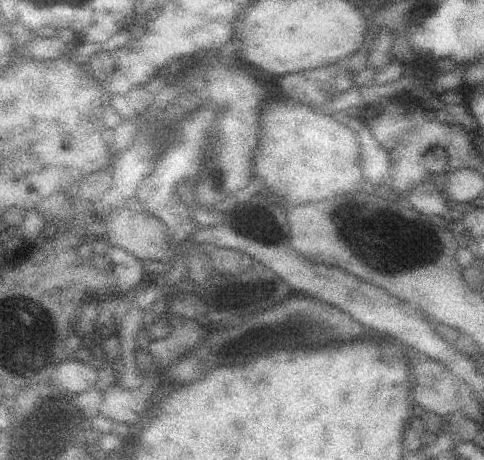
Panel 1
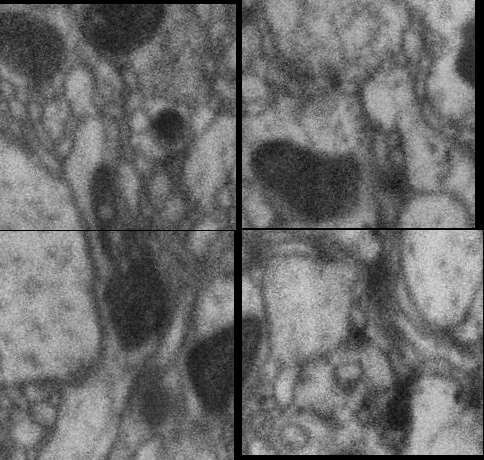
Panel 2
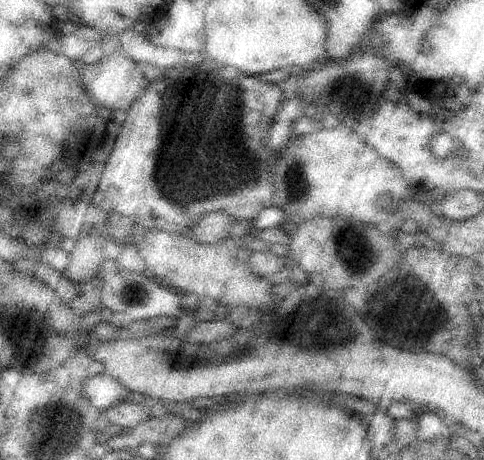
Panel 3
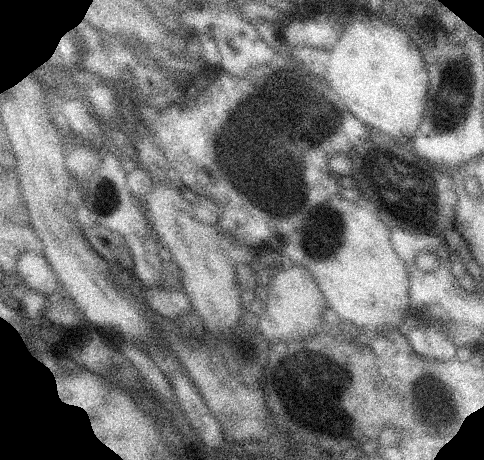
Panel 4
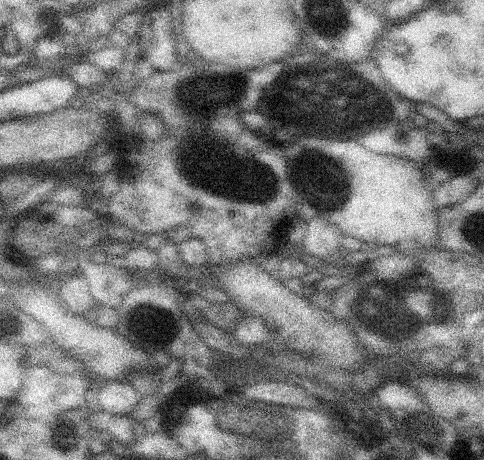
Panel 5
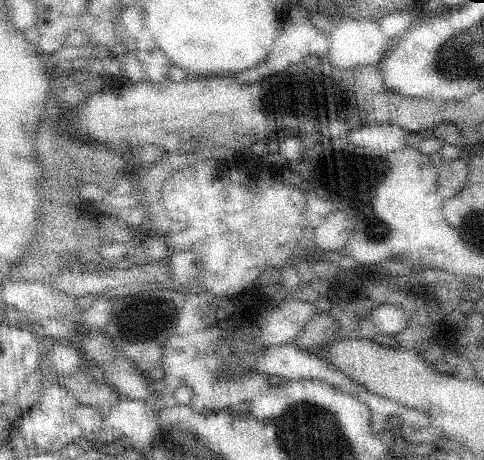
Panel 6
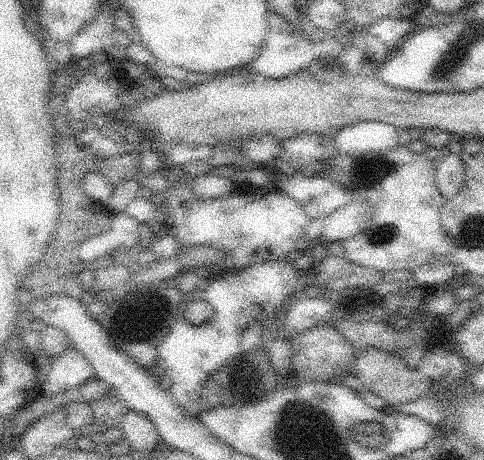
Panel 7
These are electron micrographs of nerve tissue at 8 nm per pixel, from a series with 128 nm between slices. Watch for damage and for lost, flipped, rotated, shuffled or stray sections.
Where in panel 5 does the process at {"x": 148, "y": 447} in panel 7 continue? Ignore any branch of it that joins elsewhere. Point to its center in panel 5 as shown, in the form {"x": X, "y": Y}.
{"x": 117, "y": 397}

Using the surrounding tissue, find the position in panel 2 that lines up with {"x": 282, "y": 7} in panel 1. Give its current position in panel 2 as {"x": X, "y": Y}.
{"x": 465, "y": 259}

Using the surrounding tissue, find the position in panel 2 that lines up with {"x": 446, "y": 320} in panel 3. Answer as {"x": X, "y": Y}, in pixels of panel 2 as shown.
{"x": 148, "y": 437}

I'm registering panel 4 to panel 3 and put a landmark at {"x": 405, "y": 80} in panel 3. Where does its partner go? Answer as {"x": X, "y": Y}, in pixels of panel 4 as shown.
{"x": 463, "y": 218}

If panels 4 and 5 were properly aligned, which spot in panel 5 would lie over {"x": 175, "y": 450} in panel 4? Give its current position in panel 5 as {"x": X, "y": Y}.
{"x": 331, "y": 442}

